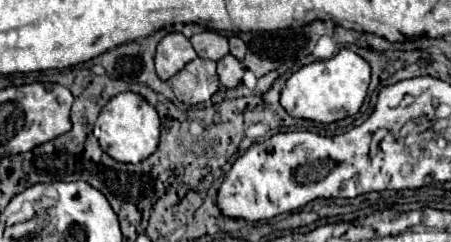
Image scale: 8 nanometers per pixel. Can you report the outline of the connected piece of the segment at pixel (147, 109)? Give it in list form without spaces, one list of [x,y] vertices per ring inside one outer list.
[[[122,92],[102,108],[94,126],[94,136],[110,158],[126,164],[138,164],[146,160],[158,146],[160,118],[156,108],[146,98],[134,92]]]

